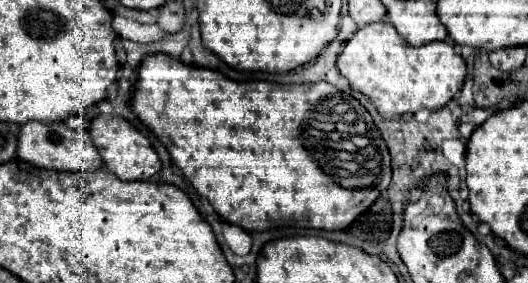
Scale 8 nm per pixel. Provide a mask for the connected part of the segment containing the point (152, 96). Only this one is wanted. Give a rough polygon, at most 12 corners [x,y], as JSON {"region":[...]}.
{"region":[[147,56],[131,110],[245,232],[345,230],[389,186],[329,82]]}

